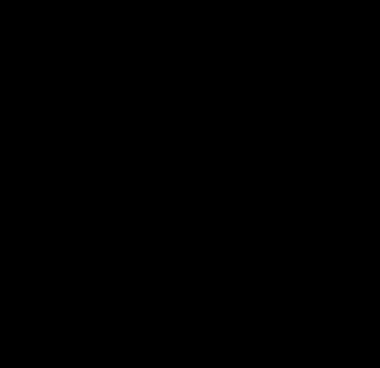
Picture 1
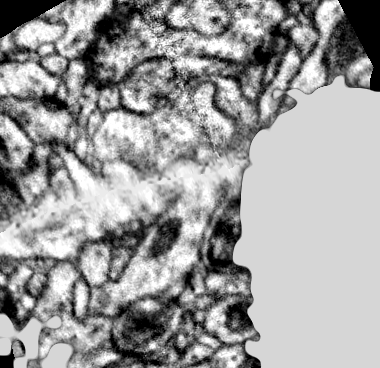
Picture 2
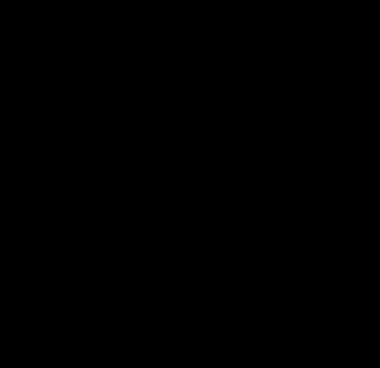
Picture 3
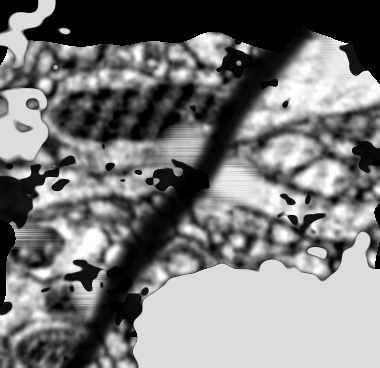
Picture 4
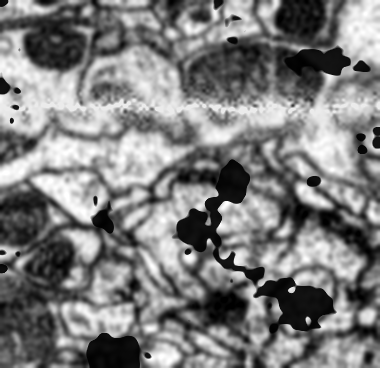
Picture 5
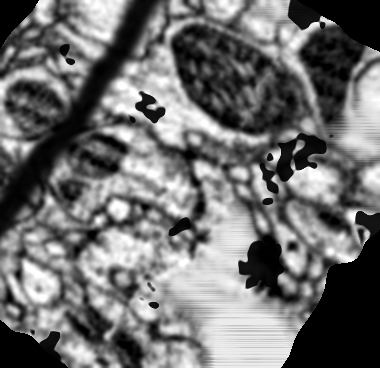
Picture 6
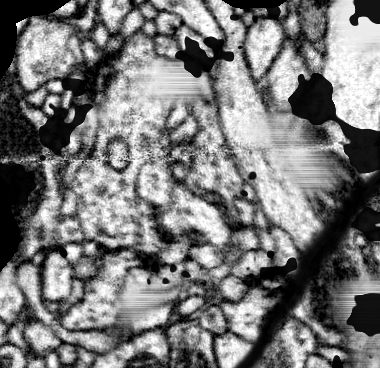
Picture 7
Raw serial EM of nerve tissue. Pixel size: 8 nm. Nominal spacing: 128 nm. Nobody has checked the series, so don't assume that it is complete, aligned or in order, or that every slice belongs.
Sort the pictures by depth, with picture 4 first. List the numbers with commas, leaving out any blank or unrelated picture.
4, 7, 2, 5, 6

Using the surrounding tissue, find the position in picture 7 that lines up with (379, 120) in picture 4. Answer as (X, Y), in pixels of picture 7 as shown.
(318, 7)

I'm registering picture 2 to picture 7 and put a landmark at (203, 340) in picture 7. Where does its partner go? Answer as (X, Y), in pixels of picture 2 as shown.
(31, 190)

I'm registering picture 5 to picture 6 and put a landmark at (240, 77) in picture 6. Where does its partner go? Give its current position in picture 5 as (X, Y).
(252, 81)

